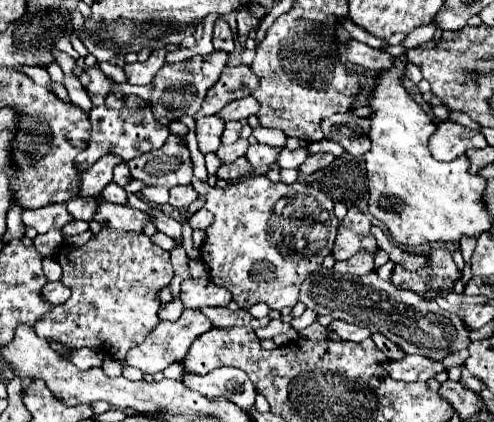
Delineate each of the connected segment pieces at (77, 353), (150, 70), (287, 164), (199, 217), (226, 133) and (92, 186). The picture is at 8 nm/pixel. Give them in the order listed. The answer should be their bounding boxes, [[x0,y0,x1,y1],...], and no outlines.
[[71,348,103,370],[125,46,165,84],[279,148,309,168],[189,208,213,230],[221,122,241,144],[81,154,121,196]]

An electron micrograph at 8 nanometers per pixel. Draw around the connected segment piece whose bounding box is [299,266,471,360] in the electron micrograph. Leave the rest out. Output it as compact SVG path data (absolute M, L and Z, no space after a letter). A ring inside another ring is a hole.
M319 266L307 280L309 288L301 288L299 300L319 316L331 316L349 324L365 326L371 332L381 332L403 350L403 354L421 354L433 360L443 360L469 346L469 332L461 318L447 314L447 310L435 306L433 300L421 298L413 290L401 290L387 280L381 280L377 272L365 276L339 274Z

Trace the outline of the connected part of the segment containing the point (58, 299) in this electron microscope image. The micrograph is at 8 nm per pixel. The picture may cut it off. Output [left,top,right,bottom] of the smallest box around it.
[43,282,71,306]

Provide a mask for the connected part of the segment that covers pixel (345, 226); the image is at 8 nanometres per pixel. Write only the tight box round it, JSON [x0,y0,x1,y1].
[333,208,377,260]

